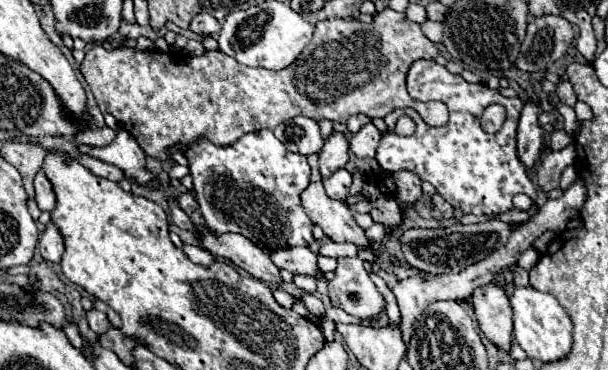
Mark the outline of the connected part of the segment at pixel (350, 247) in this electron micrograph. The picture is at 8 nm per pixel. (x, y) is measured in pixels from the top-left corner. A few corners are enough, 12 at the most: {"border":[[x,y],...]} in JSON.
{"border":[[325,242],[319,248],[321,256],[357,256],[355,244]]}

